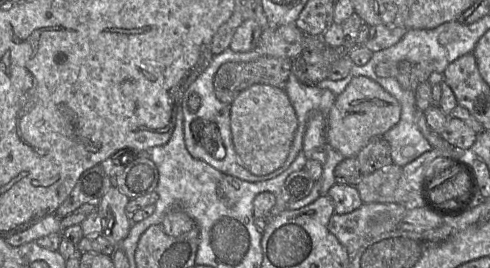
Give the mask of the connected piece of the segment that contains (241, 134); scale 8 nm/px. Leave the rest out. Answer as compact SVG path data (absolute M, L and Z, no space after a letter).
M254 84L230 104L230 126L241 164L254 175L266 175L282 167L289 155L298 120L285 89Z

